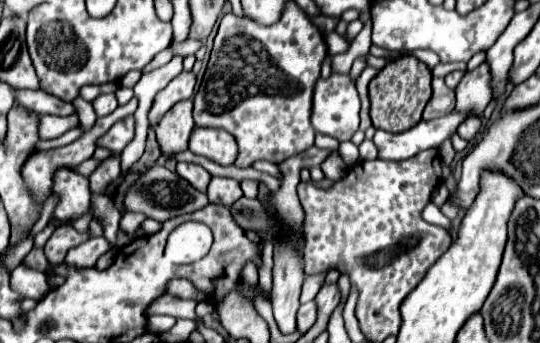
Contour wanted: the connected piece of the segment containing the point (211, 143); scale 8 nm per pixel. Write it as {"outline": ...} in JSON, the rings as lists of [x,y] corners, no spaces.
{"outline":[[[195,128],[189,140],[189,150],[221,166],[233,166],[237,156],[235,138],[219,128]]]}

